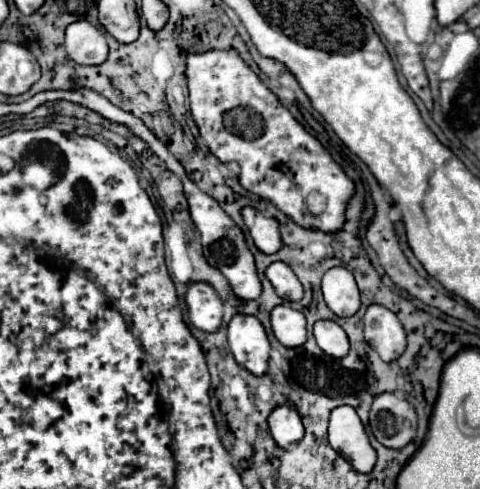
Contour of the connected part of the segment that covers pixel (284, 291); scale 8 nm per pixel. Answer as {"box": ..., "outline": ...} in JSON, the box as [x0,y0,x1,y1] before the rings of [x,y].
{"box":[265,262,301,302],"outline":[[[273,262],[265,270],[265,276],[273,284],[277,296],[285,302],[301,300],[301,282],[297,280],[297,276],[293,276],[293,270],[285,262]]]}

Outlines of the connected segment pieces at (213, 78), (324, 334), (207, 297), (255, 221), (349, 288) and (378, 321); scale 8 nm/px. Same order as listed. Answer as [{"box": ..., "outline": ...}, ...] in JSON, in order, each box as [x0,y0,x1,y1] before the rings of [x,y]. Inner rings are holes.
[{"box":[185,50,355,232],"outline":[[[207,50],[205,54],[189,54],[185,76],[189,86],[191,116],[201,138],[205,140],[211,154],[223,164],[239,162],[239,182],[245,190],[267,198],[303,228],[321,232],[339,232],[343,228],[345,208],[355,194],[355,184],[321,146],[321,142],[293,118],[279,98],[241,60],[237,50]],[[247,106],[263,116],[263,134],[255,140],[243,140],[223,126],[223,118],[229,110]],[[313,190],[327,194],[327,210],[319,216],[309,214],[305,206],[305,198]]]},{"box":[313,320,349,358],"outline":[[[317,320],[313,326],[313,336],[319,348],[331,358],[343,358],[349,352],[349,340],[345,330],[333,320]]]},{"box":[187,284,223,332],"outline":[[[209,284],[187,286],[187,306],[191,322],[205,332],[217,332],[223,320],[223,304]]]},{"box":[241,206,281,254],"outline":[[[245,206],[241,210],[243,222],[249,228],[249,234],[255,242],[255,246],[265,252],[265,254],[273,254],[281,248],[281,236],[279,236],[279,224],[277,220],[265,218],[259,210]]]},{"box":[321,268,359,316],"outline":[[[331,268],[323,274],[321,280],[321,290],[323,290],[323,298],[329,306],[329,310],[337,316],[353,316],[359,310],[359,290],[355,284],[353,274],[343,268]]]},{"box":[363,304,405,362],"outline":[[[371,304],[363,318],[365,324],[365,340],[367,344],[385,360],[393,362],[397,360],[405,348],[405,330],[399,322],[399,318],[381,304]]]}]

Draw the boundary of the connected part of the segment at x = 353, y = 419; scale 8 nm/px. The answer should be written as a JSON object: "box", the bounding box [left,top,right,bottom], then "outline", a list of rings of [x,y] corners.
{"box":[329,406,377,472],"outline":[[[339,406],[331,412],[329,444],[335,452],[351,462],[357,472],[371,472],[377,460],[365,428],[351,406]]]}

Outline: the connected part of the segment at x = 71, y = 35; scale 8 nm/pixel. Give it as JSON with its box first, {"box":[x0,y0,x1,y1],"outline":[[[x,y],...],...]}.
{"box":[65,20,109,64],"outline":[[[77,20],[67,26],[65,48],[77,64],[103,64],[109,52],[105,36],[87,20]]]}

